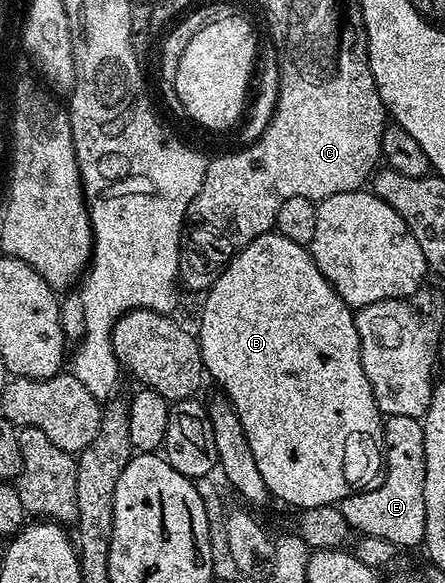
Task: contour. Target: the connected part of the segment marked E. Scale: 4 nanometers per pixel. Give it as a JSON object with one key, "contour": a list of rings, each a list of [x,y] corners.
{"contour":[[[388,416],[383,420],[383,443],[381,445],[385,453],[385,469],[387,473],[382,473],[381,479],[374,486],[368,487],[366,490],[352,491],[351,495],[346,496],[338,505],[341,514],[345,518],[348,529],[354,530],[356,533],[364,536],[376,536],[377,538],[385,538],[385,542],[398,546],[400,549],[411,548],[414,544],[417,546],[423,544],[423,535],[425,534],[425,434],[423,433],[422,423],[414,416]]]}

